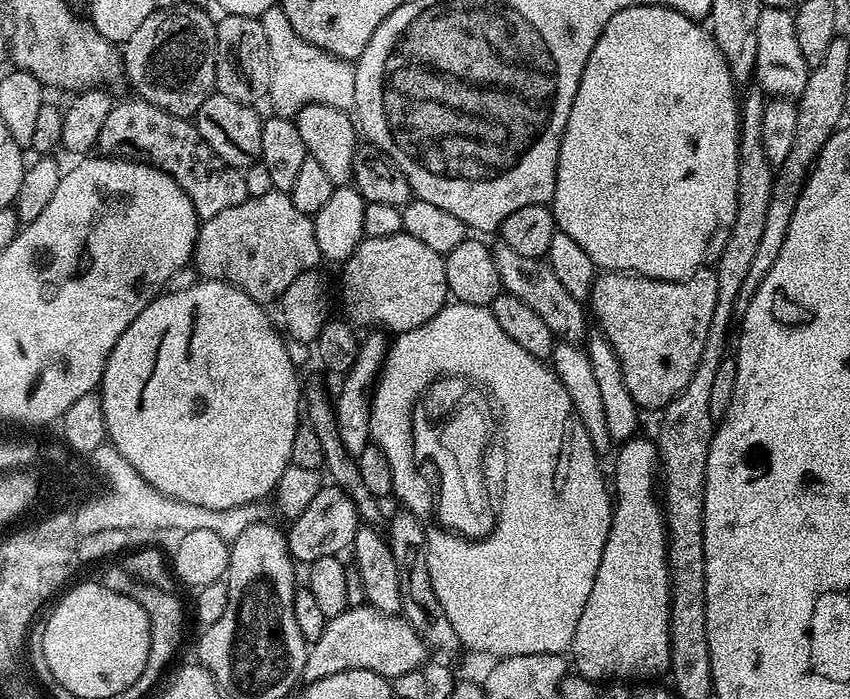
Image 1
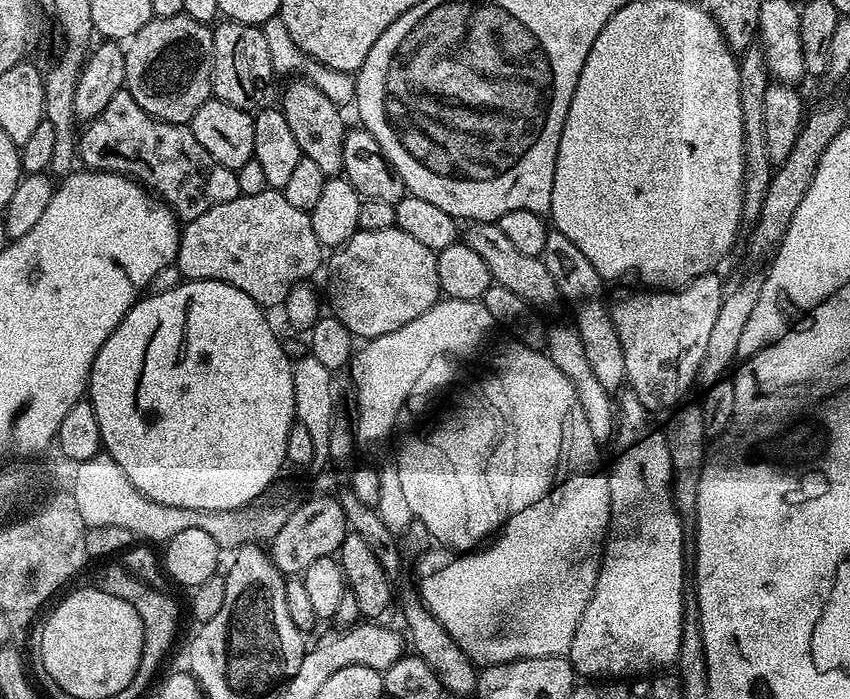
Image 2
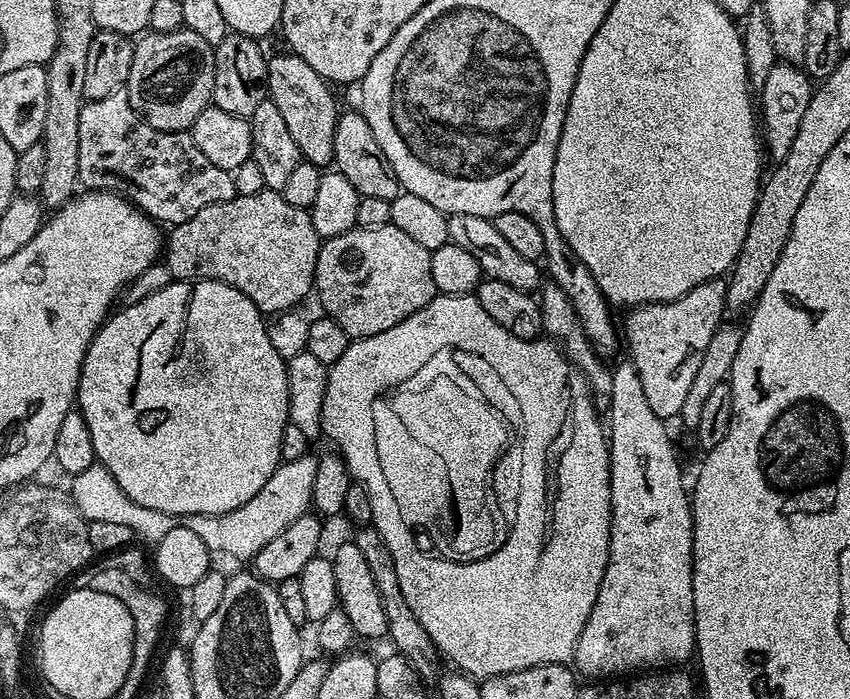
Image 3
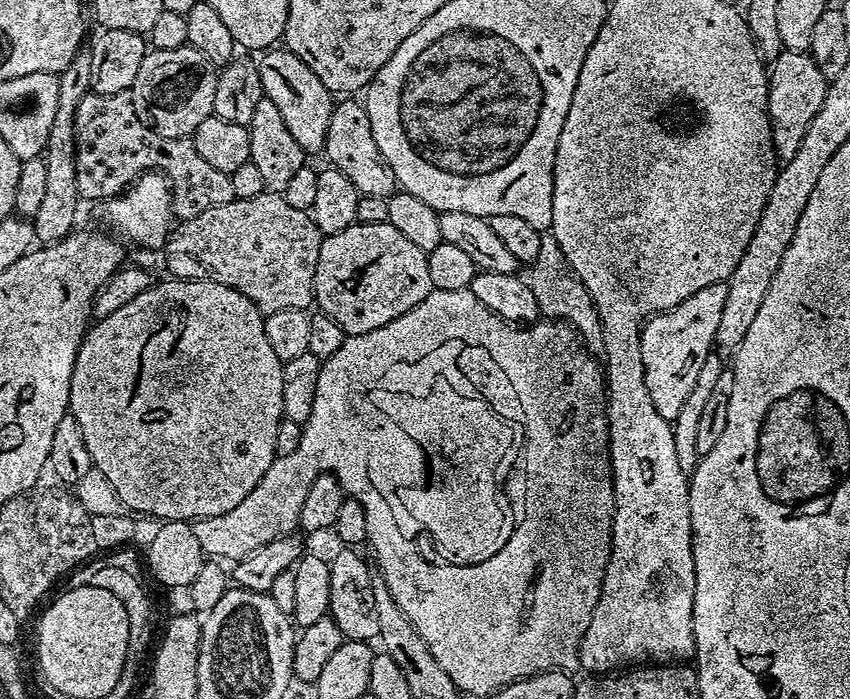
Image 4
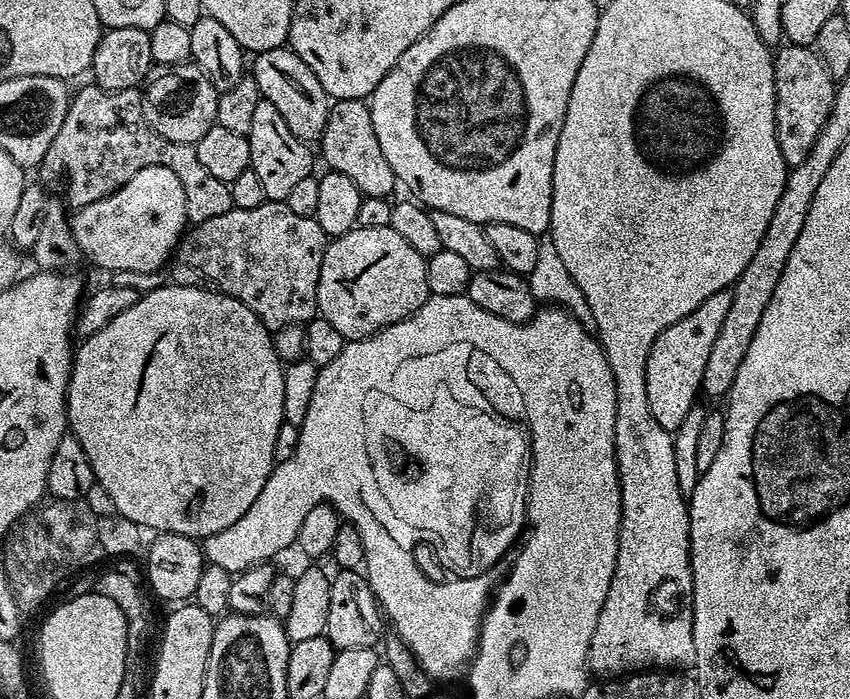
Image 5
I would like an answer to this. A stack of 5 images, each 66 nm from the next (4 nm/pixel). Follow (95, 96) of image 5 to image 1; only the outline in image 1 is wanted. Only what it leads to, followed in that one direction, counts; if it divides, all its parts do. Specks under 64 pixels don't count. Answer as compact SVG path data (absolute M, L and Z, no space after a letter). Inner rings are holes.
M143 98L131 99L117 99L106 114L95 145L103 155L143 162L164 172L188 196L201 221L248 199L243 171L218 158L211 146L201 140L191 119L170 114Z

